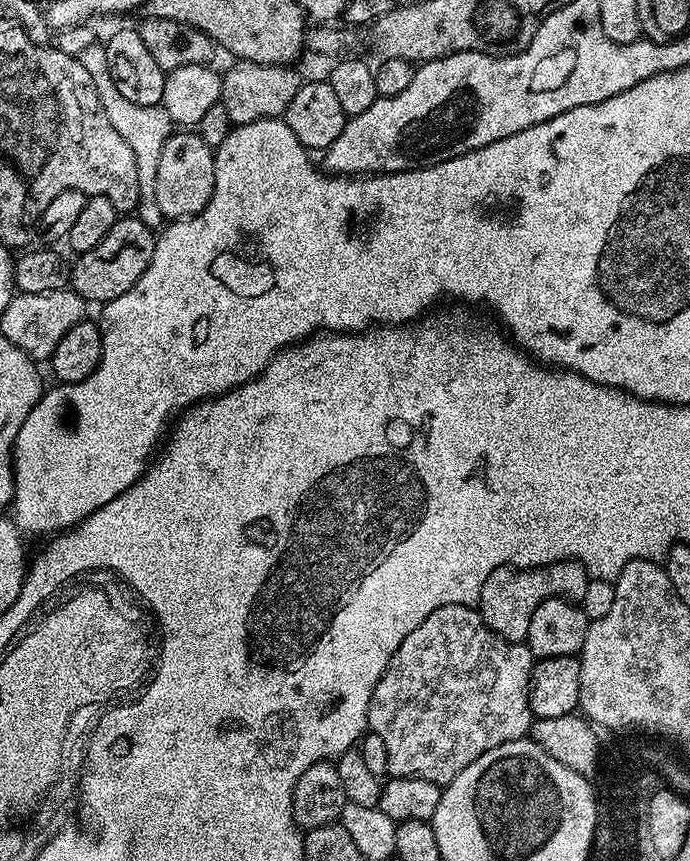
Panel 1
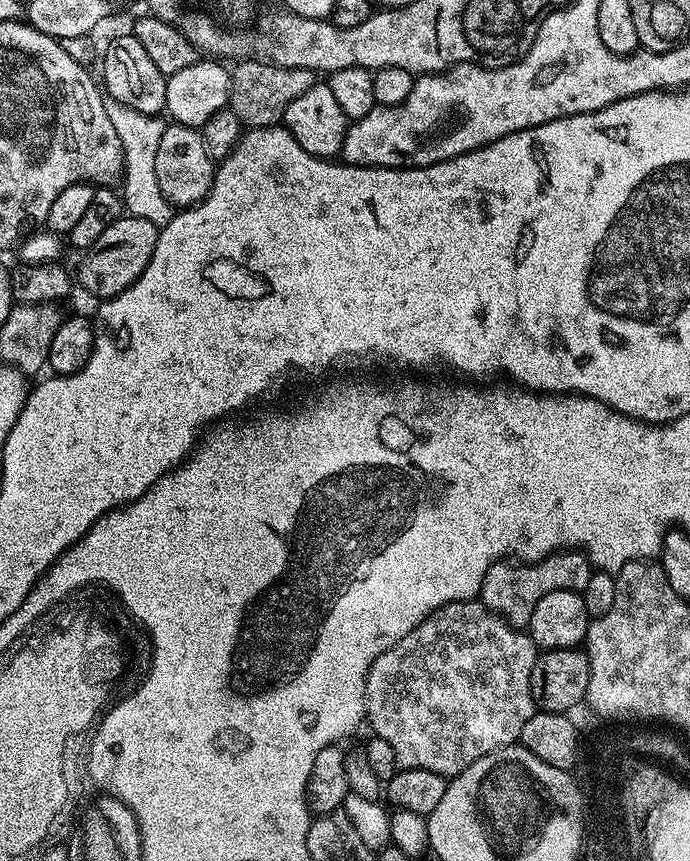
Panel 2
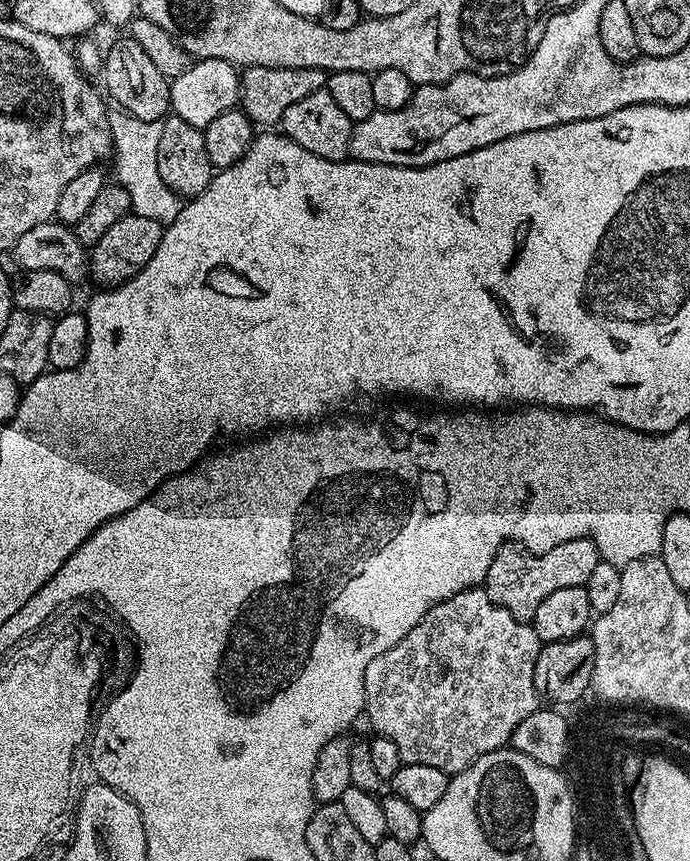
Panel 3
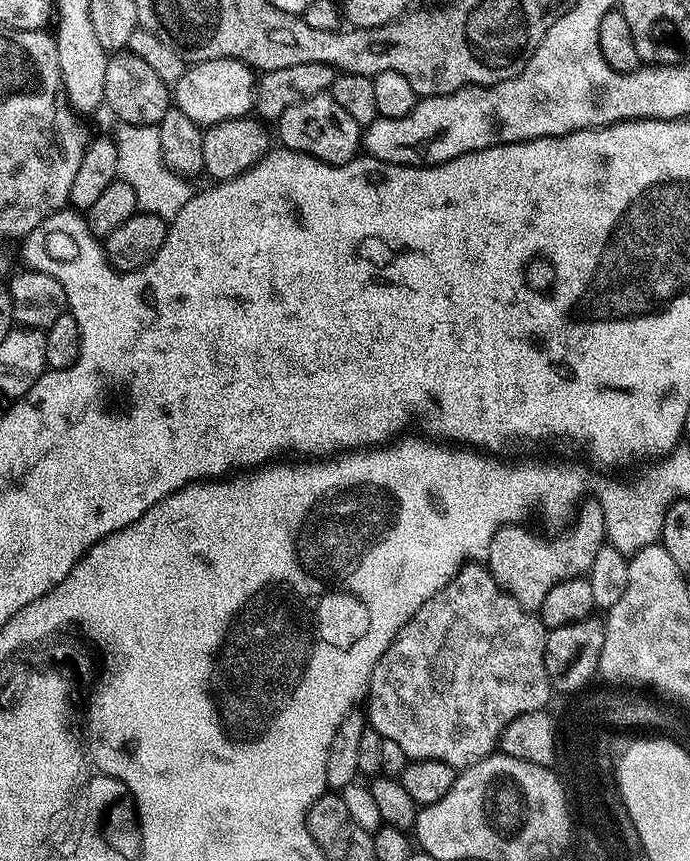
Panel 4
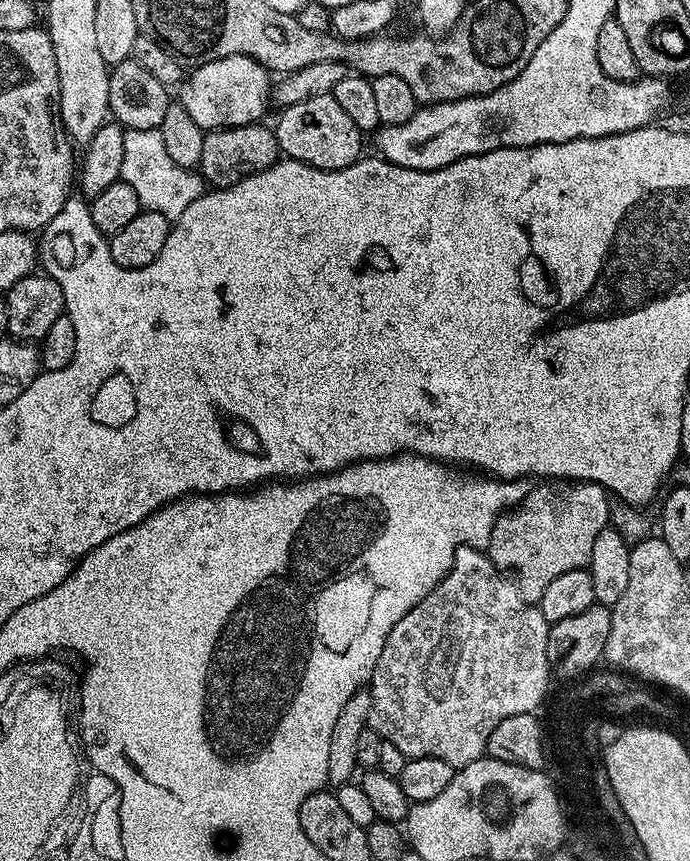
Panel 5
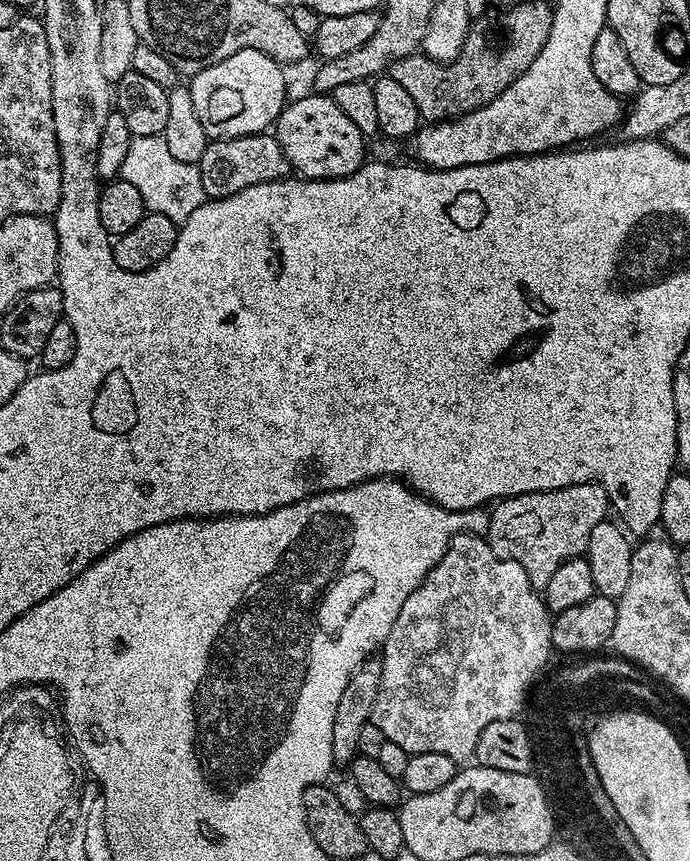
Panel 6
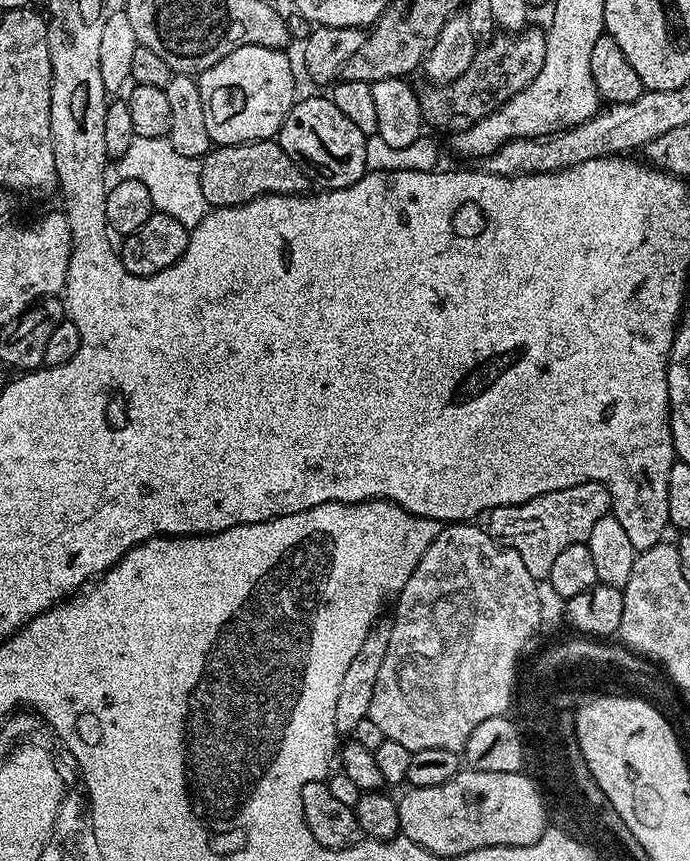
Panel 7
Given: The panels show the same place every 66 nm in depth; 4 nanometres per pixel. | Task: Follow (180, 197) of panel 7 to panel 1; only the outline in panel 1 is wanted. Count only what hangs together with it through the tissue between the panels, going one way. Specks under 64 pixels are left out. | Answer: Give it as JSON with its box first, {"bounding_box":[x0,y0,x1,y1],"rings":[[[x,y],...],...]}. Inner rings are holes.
{"bounding_box":[78,43,174,230],"rings":[[[103,43],[86,45],[81,52],[78,52],[78,58],[82,66],[86,66],[86,74],[92,76],[94,90],[98,90],[98,102],[102,102],[102,110],[106,110],[106,118],[110,118],[110,126],[114,126],[114,130],[118,130],[118,134],[126,138],[126,146],[134,150],[134,162],[138,162],[140,198],[143,201],[138,208],[140,220],[146,222],[146,226],[150,226],[153,230],[159,229],[166,218],[156,205],[156,179],[158,162],[162,162],[162,146],[174,131],[170,114],[166,114],[166,110],[160,104],[138,106],[138,102],[130,102],[123,94],[118,94],[118,86],[114,86],[114,78],[110,78],[110,66],[106,62]]]}

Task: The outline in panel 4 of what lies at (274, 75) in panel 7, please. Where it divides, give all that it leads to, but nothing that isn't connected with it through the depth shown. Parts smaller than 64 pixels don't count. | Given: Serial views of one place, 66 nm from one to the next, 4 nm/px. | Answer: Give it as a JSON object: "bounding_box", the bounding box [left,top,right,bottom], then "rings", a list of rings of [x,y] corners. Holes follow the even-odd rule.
{"bounding_box":[174,60,257,126],"rings":[[[211,60],[185,67],[182,78],[174,85],[175,107],[201,126],[217,124],[230,118],[247,116],[254,108],[257,77],[241,60]]]}

